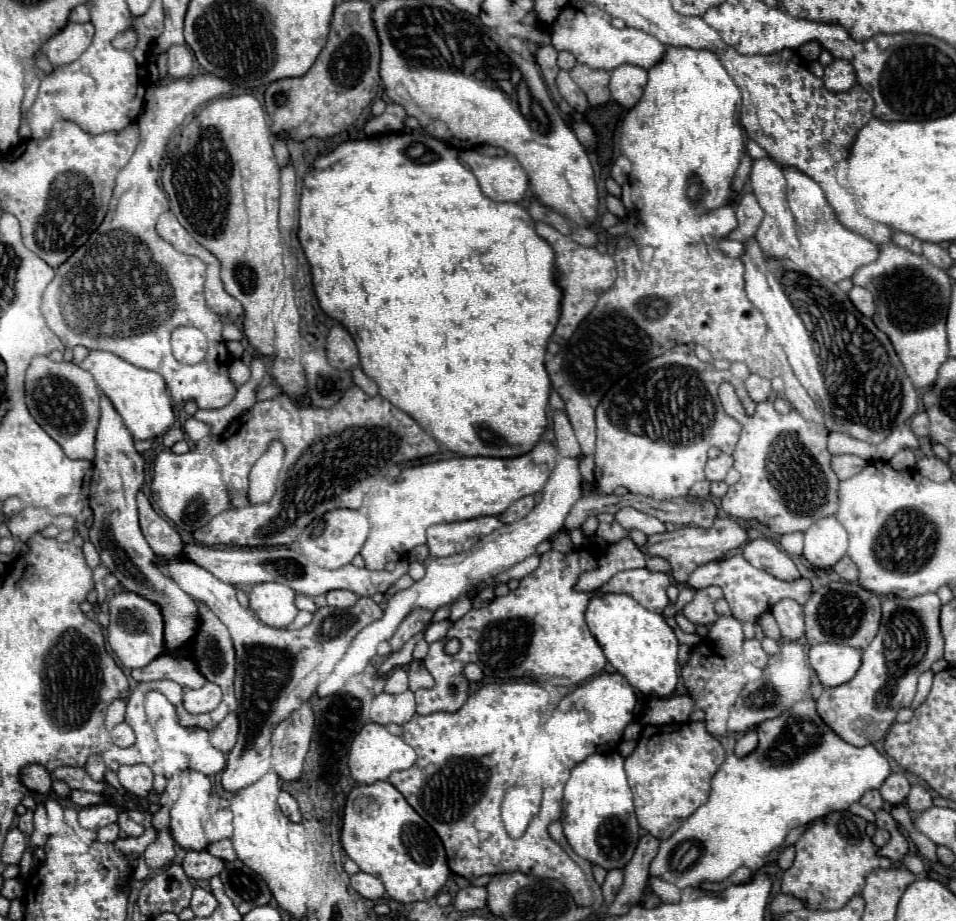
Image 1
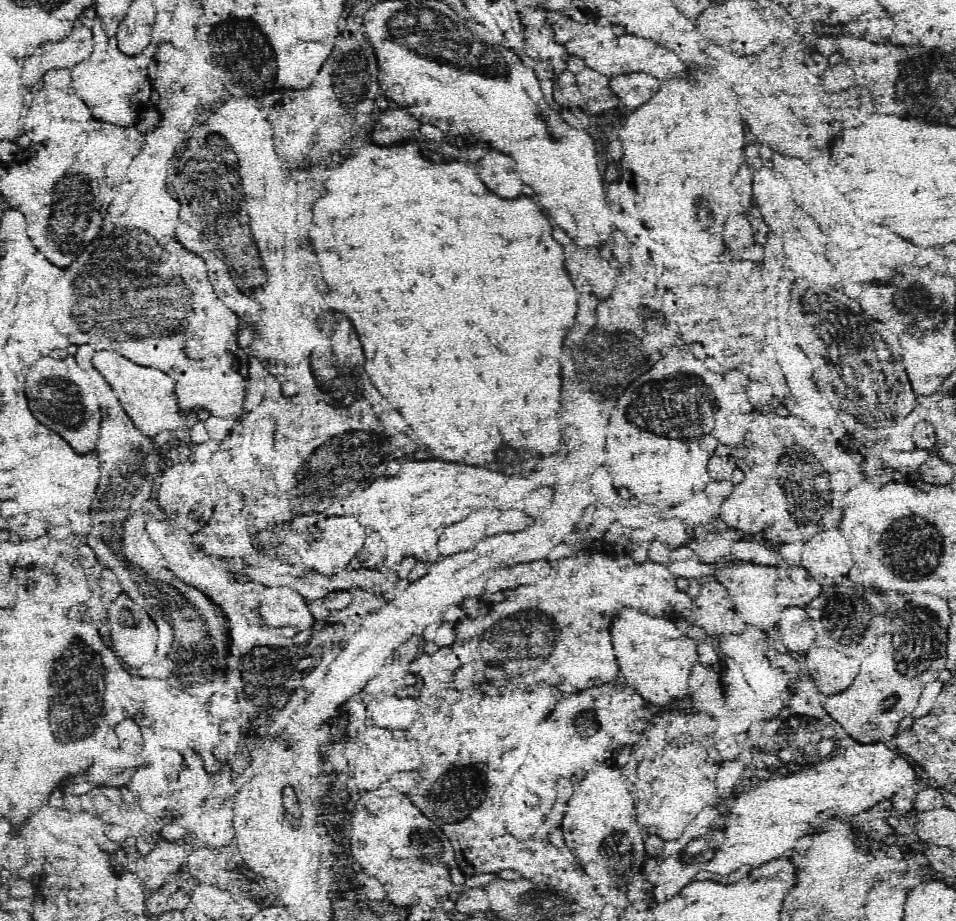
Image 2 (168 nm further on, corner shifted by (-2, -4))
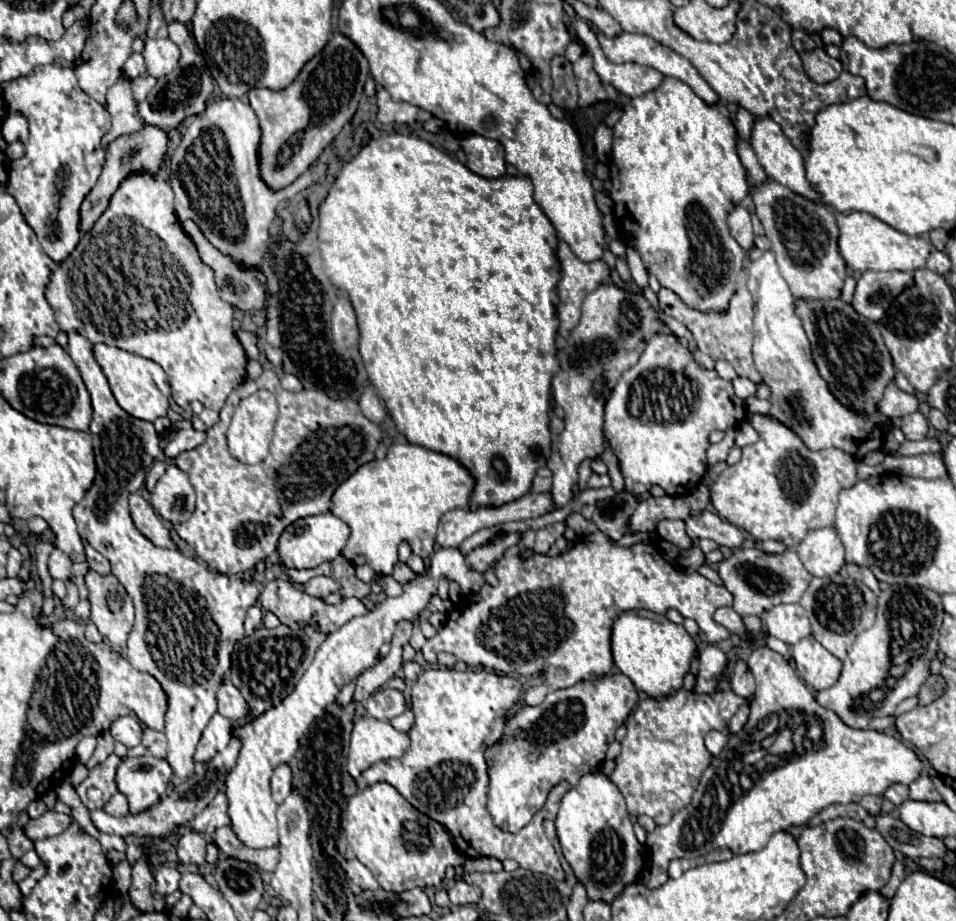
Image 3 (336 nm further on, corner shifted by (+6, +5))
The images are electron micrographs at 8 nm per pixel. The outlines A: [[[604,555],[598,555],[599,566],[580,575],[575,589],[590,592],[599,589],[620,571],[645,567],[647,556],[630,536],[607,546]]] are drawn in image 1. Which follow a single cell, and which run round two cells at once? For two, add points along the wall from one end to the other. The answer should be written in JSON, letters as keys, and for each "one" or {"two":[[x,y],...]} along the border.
{"A":"one"}

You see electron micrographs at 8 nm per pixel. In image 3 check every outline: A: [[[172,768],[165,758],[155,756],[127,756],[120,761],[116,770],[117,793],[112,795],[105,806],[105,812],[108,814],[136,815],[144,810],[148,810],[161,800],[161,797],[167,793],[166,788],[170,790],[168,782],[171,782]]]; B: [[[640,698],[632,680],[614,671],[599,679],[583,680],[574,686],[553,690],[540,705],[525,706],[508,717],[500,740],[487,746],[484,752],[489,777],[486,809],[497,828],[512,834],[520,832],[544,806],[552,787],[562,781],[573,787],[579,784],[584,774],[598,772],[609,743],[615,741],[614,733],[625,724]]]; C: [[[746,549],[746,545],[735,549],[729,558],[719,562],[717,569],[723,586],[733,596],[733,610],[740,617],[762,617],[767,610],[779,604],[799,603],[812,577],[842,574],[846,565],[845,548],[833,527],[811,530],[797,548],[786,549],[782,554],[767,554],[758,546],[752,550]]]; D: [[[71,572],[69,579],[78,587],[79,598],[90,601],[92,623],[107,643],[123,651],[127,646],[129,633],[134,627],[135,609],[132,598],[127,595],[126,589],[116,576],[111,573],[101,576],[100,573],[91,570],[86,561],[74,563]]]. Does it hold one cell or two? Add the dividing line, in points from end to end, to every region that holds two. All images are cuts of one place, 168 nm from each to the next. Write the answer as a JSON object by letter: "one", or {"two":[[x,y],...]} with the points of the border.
{"A":{"two":[[117,793],[120,792],[126,798],[128,813]]},"B":"one","C":{"two":[[795,549],[799,560],[813,576]]},"D":{"two":[[89,568],[83,575],[87,598]]}}

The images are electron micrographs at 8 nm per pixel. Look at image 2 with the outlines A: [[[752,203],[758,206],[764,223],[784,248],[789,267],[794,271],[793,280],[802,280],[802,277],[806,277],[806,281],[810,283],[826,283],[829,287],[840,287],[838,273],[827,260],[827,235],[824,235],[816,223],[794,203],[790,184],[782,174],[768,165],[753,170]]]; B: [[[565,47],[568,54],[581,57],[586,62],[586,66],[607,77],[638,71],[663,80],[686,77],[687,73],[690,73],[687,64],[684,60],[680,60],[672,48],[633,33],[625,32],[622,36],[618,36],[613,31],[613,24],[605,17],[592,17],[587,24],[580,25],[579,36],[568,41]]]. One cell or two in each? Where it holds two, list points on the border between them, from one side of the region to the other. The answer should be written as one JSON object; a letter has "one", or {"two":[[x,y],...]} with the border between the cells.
{"A":"one","B":"one"}

